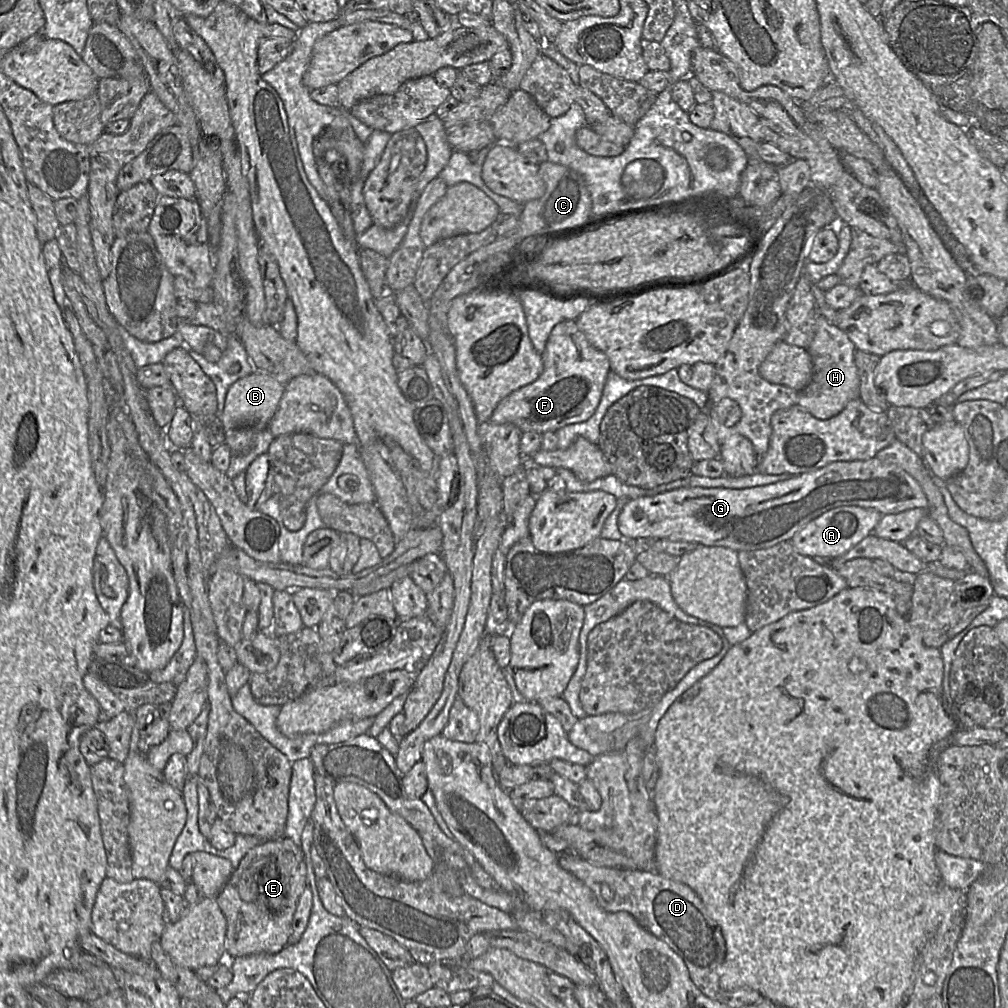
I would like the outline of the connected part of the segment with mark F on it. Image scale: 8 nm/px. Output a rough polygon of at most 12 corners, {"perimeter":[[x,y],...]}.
{"perimeter":[[576,320],[554,326],[531,384],[489,422],[557,432],[589,419],[608,357]]}

